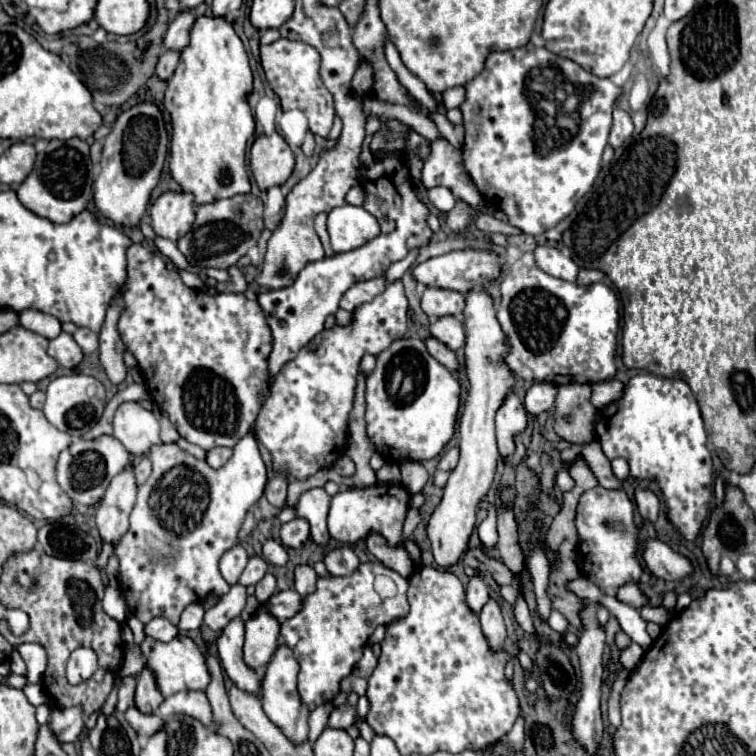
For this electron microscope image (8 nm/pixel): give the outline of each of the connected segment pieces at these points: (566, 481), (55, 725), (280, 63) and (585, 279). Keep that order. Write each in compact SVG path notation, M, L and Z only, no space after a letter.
M560 469L555 475L555 484L561 491L567 491L574 486L574 481L568 470Z
M81 705L67 707L67 709L53 709L49 725L61 743L75 741L85 727L85 715Z
M277 39L271 45L261 45L261 67L265 71L265 79L269 87L279 95L281 109L301 109L305 117L309 119L309 129L315 135L327 137L327 133L333 127L335 109L333 109L333 95L327 91L319 77L319 53L305 45L303 41L289 41L289 39Z
M581 269L577 277L577 285L591 285L593 281L603 281L605 273L597 269Z

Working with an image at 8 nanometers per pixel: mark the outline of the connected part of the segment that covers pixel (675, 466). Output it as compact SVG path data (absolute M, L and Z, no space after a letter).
M639 373L639 375L631 377L623 389L621 399L615 401L611 407L607 405L597 411L595 439L601 439L599 443L601 443L601 449L607 455L607 459L625 457L633 479L657 481L657 485L665 497L667 517L685 541L693 541L699 535L701 525L709 511L709 501L711 501L713 463L711 452L707 449L707 433L703 427L697 399L685 381L657 377L651 373Z

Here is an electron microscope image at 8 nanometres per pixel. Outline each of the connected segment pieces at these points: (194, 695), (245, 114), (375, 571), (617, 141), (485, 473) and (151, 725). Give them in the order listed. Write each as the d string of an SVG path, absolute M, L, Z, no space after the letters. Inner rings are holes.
M181 691L181 693L171 695L161 703L159 713L163 717L169 717L171 713L177 713L177 715L183 713L183 715L199 719L207 727L215 725L213 715L211 715L211 705L203 691Z
M197 17L191 41L181 51L179 65L165 91L165 107L171 115L171 177L181 191L195 197L195 205L251 192L245 167L247 139L255 133L255 121L247 103L253 89L253 73L247 51L233 25L223 17Z
M379 561L361 563L361 567L349 577L317 579L317 591L303 597L303 609L295 617L281 623L281 637L301 667L299 693L309 711L313 711L317 705L333 701L333 697L339 693L341 679L351 673L373 629L377 625L389 625L391 621L405 617L407 611L407 579L383 567ZM377 575L387 575L393 579L397 587L393 597L381 597L375 591Z
M615 107L613 109L613 125L611 125L611 133L609 133L609 145L611 147L619 147L623 145L623 141L633 133L633 137L638 134L634 134L633 121L629 117L627 111Z
M471 291L467 295L465 331L467 331L465 367L467 367L467 377L471 381L471 389L467 395L467 405L461 415L461 427L459 427L459 437L461 437L459 463L453 469L445 485L445 495L439 507L433 511L427 525L431 551L433 551L435 563L441 569L457 565L463 553L467 551L469 537L475 529L477 503L487 495L493 483L493 475L499 459L499 451L495 443L495 411L501 407L503 399L507 397L507 393L513 389L513 383L515 383L509 367L503 361L505 355L509 353L509 347L505 345L505 335L495 317L493 299L485 291Z
M129 707L125 711L125 719L141 735L153 735L155 731L159 731L163 727L163 721L159 717L155 717L155 715L143 715L141 711L137 711L137 707Z

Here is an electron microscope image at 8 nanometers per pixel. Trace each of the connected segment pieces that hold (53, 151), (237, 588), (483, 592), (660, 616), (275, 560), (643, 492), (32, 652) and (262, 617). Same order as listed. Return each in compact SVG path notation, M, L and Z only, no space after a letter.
M77 137L69 141L53 139L45 147L45 151L37 155L29 177L17 187L17 197L35 215L53 223L67 223L87 207L91 199L93 179L95 173L89 157L89 145Z
M235 583L229 589L229 593L225 593L225 597L221 597L219 603L205 613L203 623L207 627L211 627L213 631L221 631L233 617L241 615L241 611L243 611L243 597L247 599L247 593L245 593L243 585Z
M473 577L467 585L467 595L465 595L465 601L469 605L469 609L473 609L473 613L481 613L485 601L489 601L489 593L487 593L487 585L483 581L483 577Z
M643 607L641 617L645 621L653 621L653 623L659 623L659 625L665 625L669 621L669 615L663 607Z
M267 539L263 543L263 559L273 563L273 565L285 565L287 563L287 551L281 543L277 543L273 539Z
M637 489L635 491L635 503L637 503L637 509L639 509L643 519L649 519L651 523L657 521L659 499L657 499L657 495L653 491L649 491L649 489Z
M23 643L17 647L17 651L21 653L21 657L27 665L27 685L41 683L41 677L43 677L45 665L47 665L45 649L37 643Z
M259 609L245 621L245 663L249 667L265 667L279 645L279 621L267 611Z

